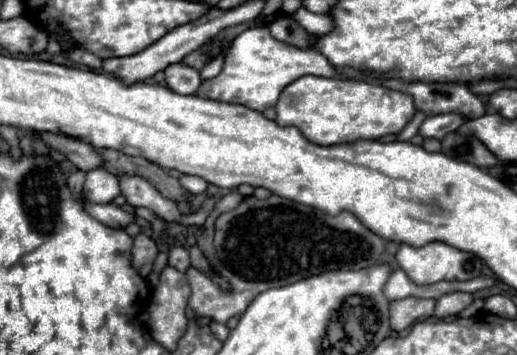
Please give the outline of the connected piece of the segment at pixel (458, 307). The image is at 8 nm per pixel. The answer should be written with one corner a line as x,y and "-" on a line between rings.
449,293
449,295
443,295
443,297
437,299
435,313
433,315
437,319
459,315
471,301
473,301
473,295
471,293

